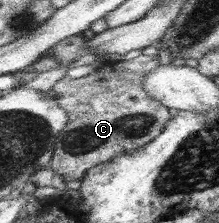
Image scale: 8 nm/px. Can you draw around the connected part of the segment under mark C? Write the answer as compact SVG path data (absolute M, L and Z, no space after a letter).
M143 54L133 60L113 62L76 80L65 76L53 86L57 103L67 110L70 124L56 140L56 151L49 168L63 176L65 183L81 182L98 164L111 162L117 155L155 140L173 119L169 108L154 100L143 88L145 75L159 67L157 55Z

